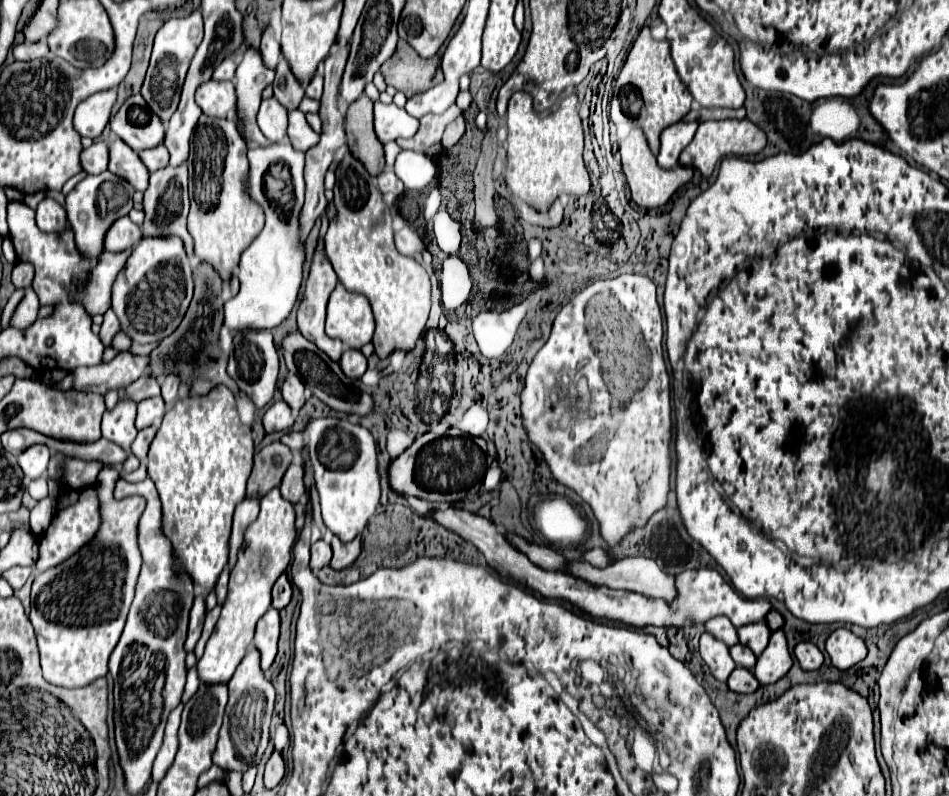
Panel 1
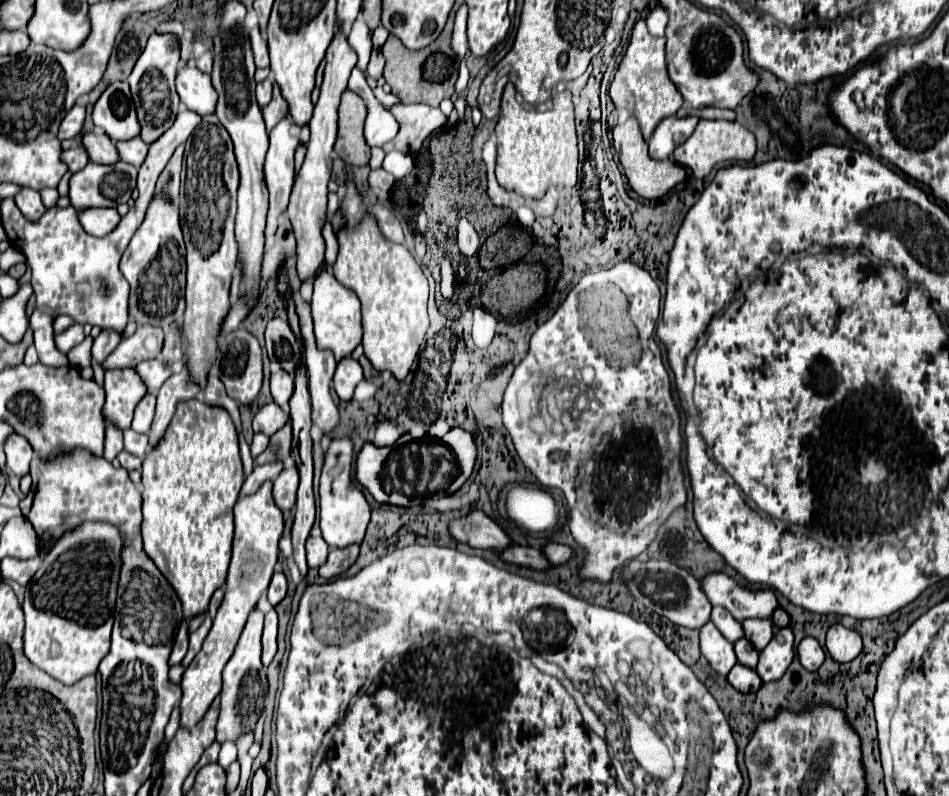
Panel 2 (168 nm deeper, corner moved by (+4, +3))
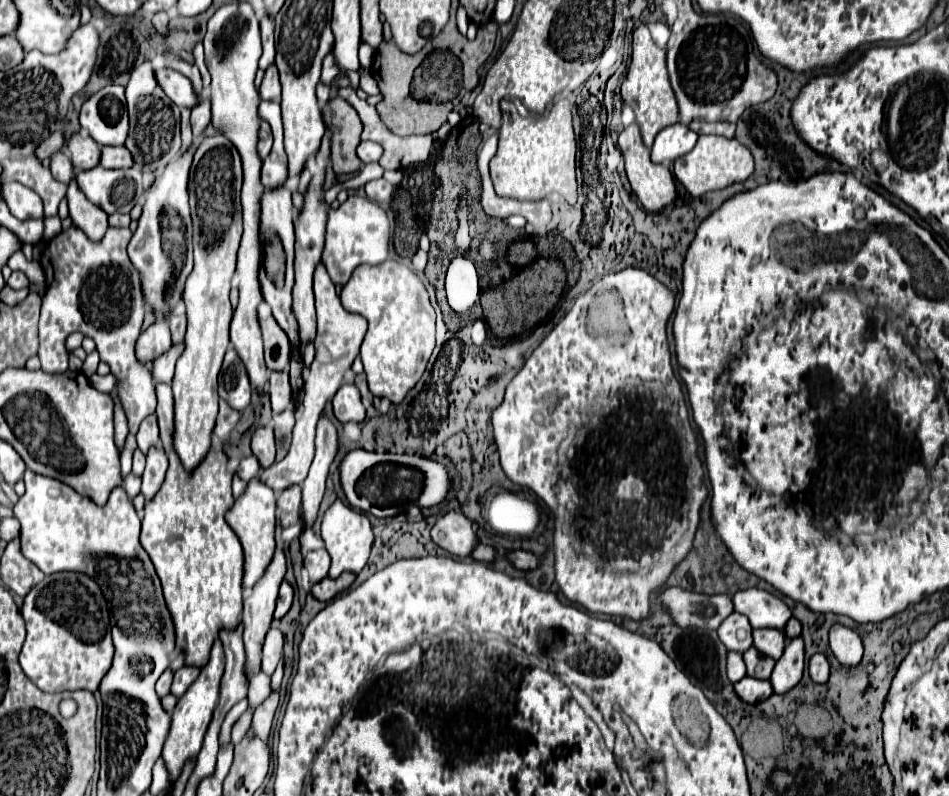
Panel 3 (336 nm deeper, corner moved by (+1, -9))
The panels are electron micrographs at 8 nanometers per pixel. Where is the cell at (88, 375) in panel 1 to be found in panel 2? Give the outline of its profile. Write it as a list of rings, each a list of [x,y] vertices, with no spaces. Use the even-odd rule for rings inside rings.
[[[150,324],[138,326],[130,338],[124,338],[118,348],[102,362],[102,368],[126,368],[136,366],[142,360],[156,358],[162,350],[164,332],[162,328],[150,328]]]

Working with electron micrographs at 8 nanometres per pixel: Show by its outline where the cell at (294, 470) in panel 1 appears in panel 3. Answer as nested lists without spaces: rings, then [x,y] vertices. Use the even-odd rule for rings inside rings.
[[[291,486],[283,490],[277,498],[277,512],[279,512],[281,526],[287,528],[291,524],[297,524],[299,510],[301,510],[301,486]]]

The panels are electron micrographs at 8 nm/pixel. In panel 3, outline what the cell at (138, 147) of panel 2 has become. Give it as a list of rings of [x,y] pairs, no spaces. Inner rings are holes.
[[[101,146],[101,166],[103,168],[131,168],[133,156],[125,146]]]

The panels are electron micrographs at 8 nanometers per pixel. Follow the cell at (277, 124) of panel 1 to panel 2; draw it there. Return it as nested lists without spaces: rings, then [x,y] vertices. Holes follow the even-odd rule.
[[[266,78],[266,80],[262,80],[262,82],[256,84],[256,100],[258,100],[260,108],[270,102],[270,98],[272,98],[272,86],[274,86],[272,78]]]

